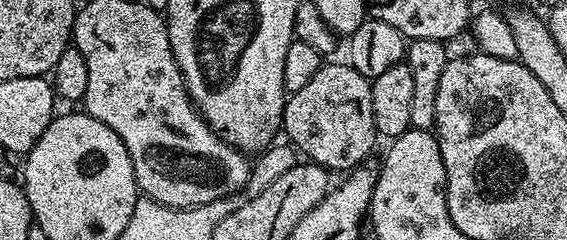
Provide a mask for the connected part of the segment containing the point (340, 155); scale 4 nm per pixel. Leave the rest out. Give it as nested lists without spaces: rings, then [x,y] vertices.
[[[328,61],[319,67],[317,76],[301,88],[301,92],[290,95],[283,103],[282,133],[291,137],[291,142],[300,150],[304,159],[323,166],[328,172],[344,170],[350,172],[367,158],[367,153],[375,146],[377,131],[373,120],[373,96],[371,95],[371,82],[361,72],[357,72],[350,64],[343,66],[339,62]]]

